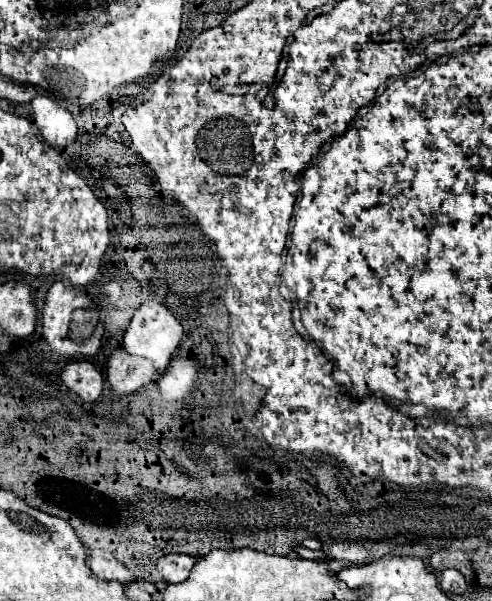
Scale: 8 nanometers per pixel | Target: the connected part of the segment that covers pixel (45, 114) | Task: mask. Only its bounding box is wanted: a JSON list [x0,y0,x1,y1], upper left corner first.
[32,96,78,148]

